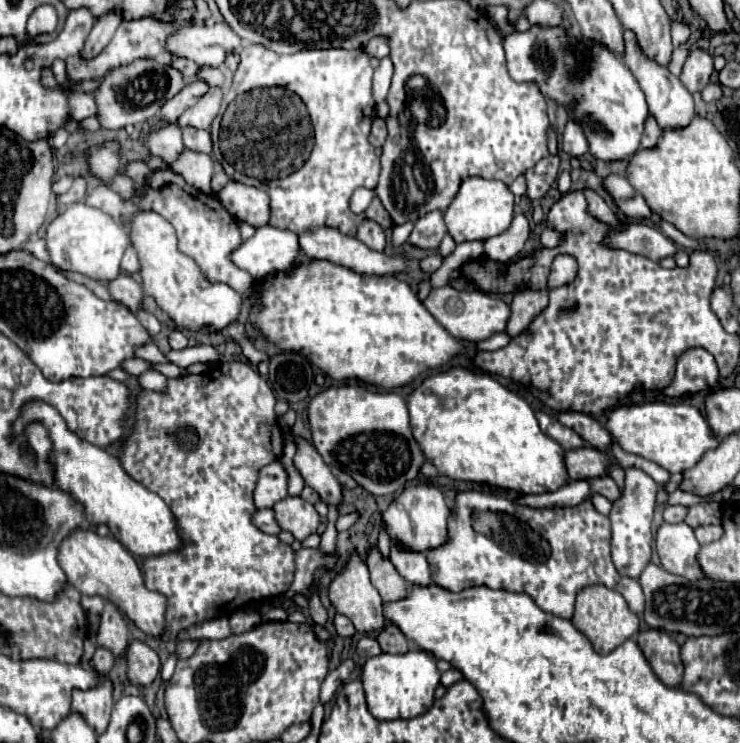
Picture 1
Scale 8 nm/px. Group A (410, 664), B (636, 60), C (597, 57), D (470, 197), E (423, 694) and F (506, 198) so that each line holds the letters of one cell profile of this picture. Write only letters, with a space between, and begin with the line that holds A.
A E
B
C
D F

